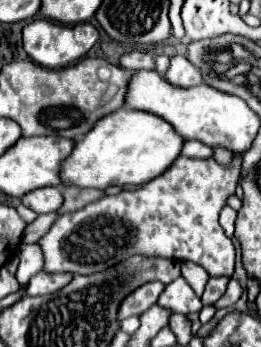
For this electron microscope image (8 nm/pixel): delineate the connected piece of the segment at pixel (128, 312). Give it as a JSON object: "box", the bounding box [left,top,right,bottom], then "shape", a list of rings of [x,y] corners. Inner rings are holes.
{"box":[118,282,164,320],"shape":[[[148,282],[144,286],[140,286],[138,290],[134,290],[122,304],[118,310],[118,320],[130,318],[130,316],[142,316],[142,312],[146,312],[146,308],[154,306],[160,292],[164,290],[162,282]]]}

